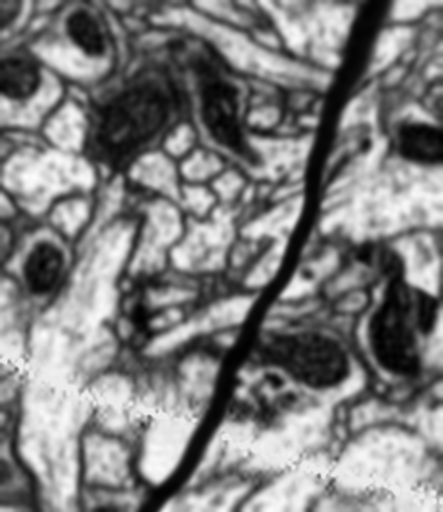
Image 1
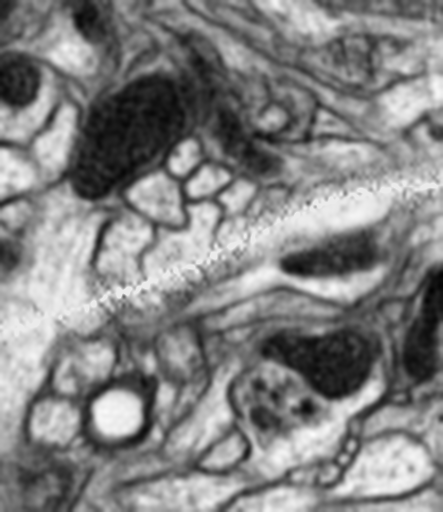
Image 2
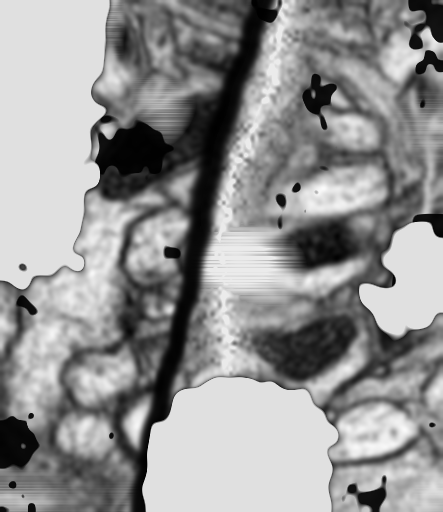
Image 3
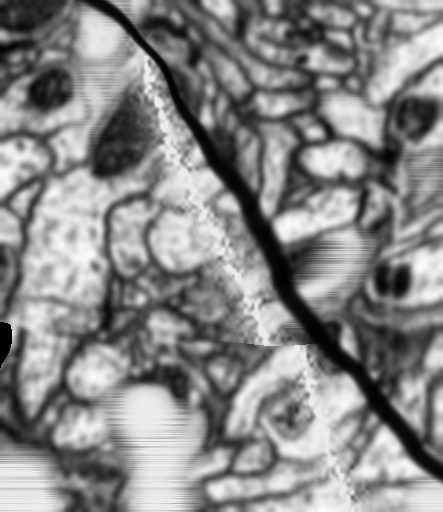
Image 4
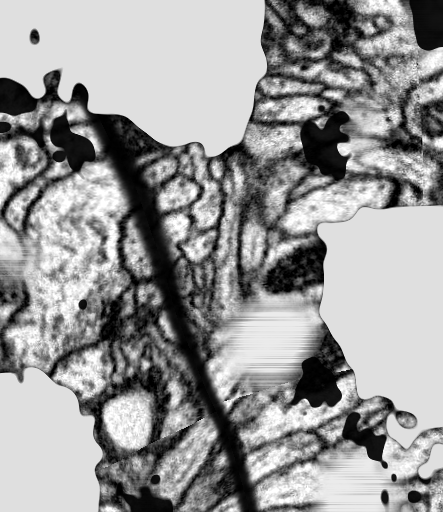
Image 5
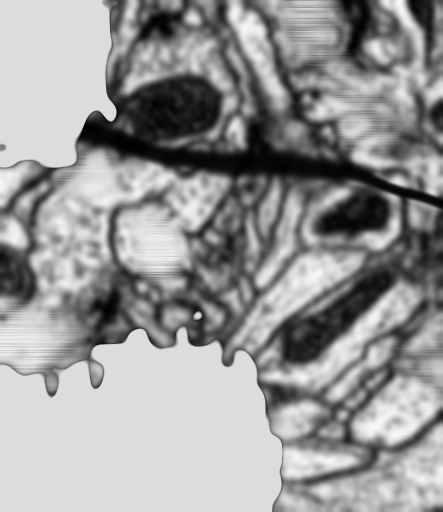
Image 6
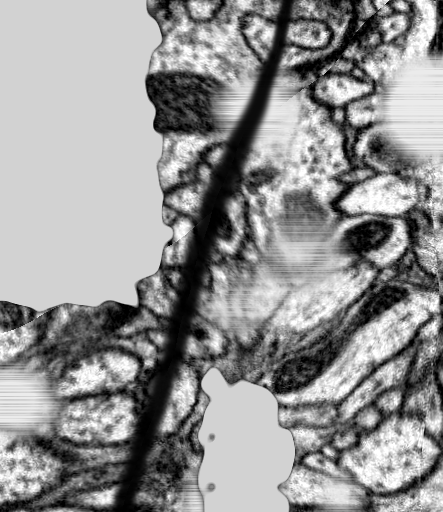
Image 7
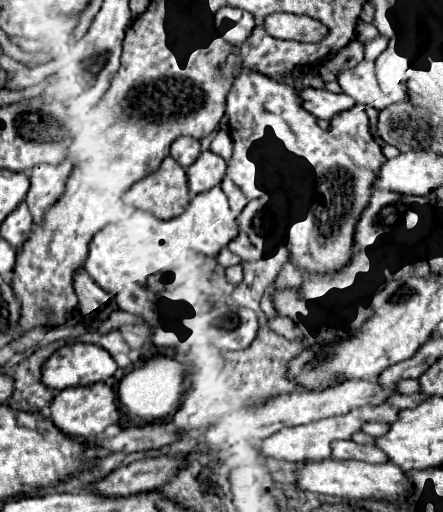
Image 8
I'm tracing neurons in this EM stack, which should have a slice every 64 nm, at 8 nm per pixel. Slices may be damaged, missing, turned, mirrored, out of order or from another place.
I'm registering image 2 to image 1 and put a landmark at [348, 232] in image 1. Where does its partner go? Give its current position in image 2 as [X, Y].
[428, 257]

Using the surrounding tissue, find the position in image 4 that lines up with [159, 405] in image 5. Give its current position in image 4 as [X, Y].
[181, 390]

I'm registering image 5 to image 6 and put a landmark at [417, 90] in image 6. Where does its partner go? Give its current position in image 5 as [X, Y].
[411, 87]

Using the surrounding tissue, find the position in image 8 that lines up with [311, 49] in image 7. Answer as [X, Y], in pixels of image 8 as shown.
[311, 46]

